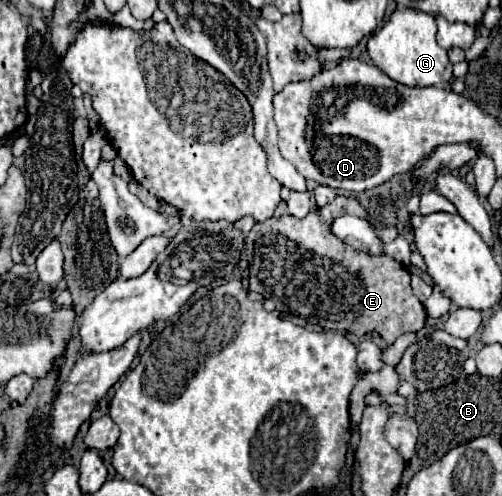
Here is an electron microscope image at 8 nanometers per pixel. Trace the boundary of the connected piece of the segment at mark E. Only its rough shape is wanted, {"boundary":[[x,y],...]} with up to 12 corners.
{"boundary":[[328,204],[254,224],[250,290],[324,330],[420,332],[408,270]]}

